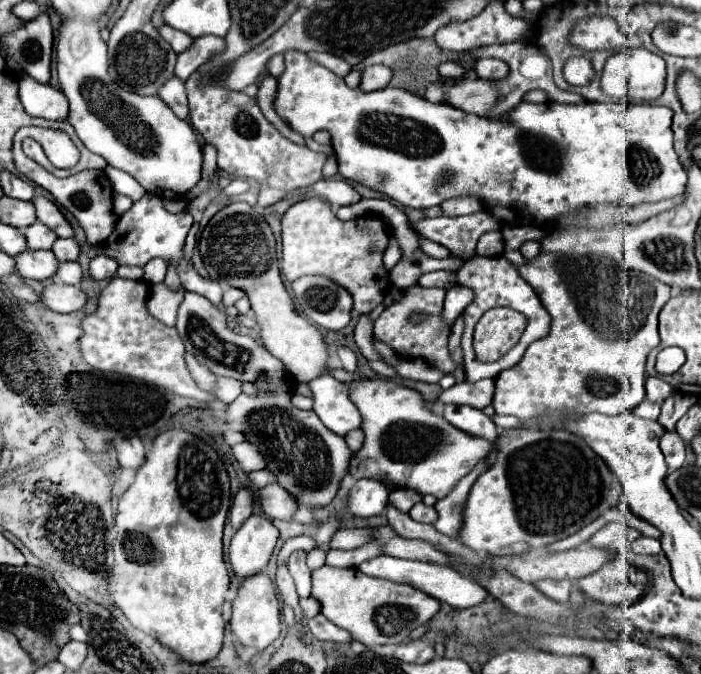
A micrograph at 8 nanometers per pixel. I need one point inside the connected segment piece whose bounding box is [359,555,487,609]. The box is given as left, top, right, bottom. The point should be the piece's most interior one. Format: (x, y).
(444, 583)

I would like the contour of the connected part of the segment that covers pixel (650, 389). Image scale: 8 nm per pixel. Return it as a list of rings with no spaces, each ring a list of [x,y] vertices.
[[[647,377],[645,389],[647,389],[649,401],[663,401],[669,395],[673,395],[673,387],[669,383],[665,383],[661,377]]]

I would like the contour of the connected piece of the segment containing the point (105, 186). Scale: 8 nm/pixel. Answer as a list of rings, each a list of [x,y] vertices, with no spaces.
[[[19,129],[15,139],[13,139],[13,157],[15,157],[15,167],[19,173],[23,173],[27,179],[31,179],[33,183],[37,183],[39,187],[47,189],[55,201],[65,207],[77,221],[79,225],[83,227],[85,235],[87,235],[87,241],[91,245],[97,245],[97,243],[103,243],[107,239],[107,235],[111,235],[113,227],[115,227],[115,219],[117,215],[113,213],[113,199],[111,199],[111,183],[107,179],[107,175],[103,171],[83,171],[83,173],[77,173],[77,175],[71,175],[71,177],[65,177],[65,179],[57,179],[53,177],[51,173],[47,173],[41,165],[37,165],[35,161],[31,161],[29,157],[25,157],[25,153],[21,151],[21,143],[23,139],[27,137],[27,129]]]

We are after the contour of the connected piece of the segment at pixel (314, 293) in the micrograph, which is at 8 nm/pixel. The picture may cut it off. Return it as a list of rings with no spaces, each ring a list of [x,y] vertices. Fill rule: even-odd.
[[[303,277],[291,285],[301,313],[321,329],[341,331],[349,325],[353,307],[351,295],[343,287],[323,277]]]

